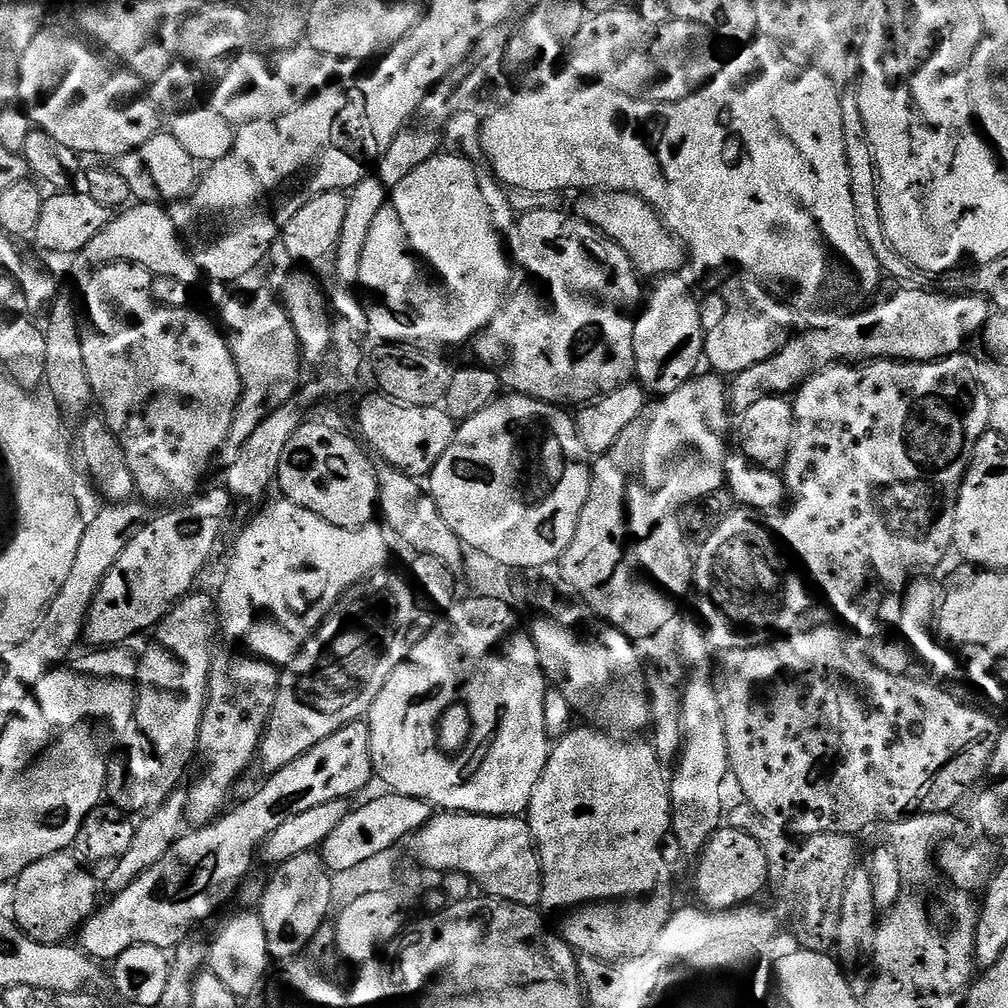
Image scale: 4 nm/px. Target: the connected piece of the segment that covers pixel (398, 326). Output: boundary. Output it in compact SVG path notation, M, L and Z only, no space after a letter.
M437 154L432 156L426 162L422 162L422 166L418 166L410 174L406 174L406 178L402 178L402 182L398 182L398 186L392 189L392 194L390 197L390 202L384 205L382 210L378 210L378 214L374 218L374 226L370 226L370 238L366 238L366 246L362 246L362 264L360 266L360 278L358 281L359 287L364 287L366 291L372 295L372 301L367 301L366 311L368 313L368 327L370 329L371 335L376 335L375 338L380 342L391 342L393 344L414 344L417 346L431 346L436 350L444 350L440 348L456 348L459 344L464 344L467 342L475 341L476 336L481 330L486 327L490 321L494 318L494 314L504 305L506 297L509 295L510 287L508 288L508 283L512 280L512 272L514 273L513 265L510 263L509 253L506 251L506 240L500 237L500 232L507 233L509 231L510 225L514 220L514 209L510 203L510 196L507 191L491 175L483 176L482 173L476 169L477 165L473 161L467 160L464 156L454 156L451 154Z

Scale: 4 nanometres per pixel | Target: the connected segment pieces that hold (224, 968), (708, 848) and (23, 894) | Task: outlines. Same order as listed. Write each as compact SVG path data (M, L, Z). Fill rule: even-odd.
M240 910L237 916L232 916L216 932L216 937L206 948L206 964L219 980L224 983L238 998L248 998L257 991L256 988L265 983L270 972L270 957L268 955L268 939L262 926L259 911Z
M722 826L706 842L696 864L696 896L705 908L739 908L755 901L768 884L768 863L762 846L750 834Z
M68 850L55 852L53 856L47 856L31 864L14 881L16 893L12 896L12 908L10 907L10 912L16 923L20 925L20 929L34 939L41 940L43 944L59 944L67 941L71 937L68 935L72 931L73 935L98 907L98 899L96 900L96 880L87 871L91 872Z

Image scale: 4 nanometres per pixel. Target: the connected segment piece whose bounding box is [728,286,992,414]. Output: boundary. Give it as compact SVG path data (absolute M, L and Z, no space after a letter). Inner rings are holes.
M892 286L874 304L844 316L828 326L812 328L802 334L789 337L778 354L771 355L763 362L755 363L739 372L729 383L729 405L733 411L742 414L762 398L772 395L787 395L799 387L819 368L843 362L867 362L875 359L902 360L919 362L939 360L945 356L957 355L964 342L974 333L976 335L987 324L992 313L991 303L977 293L943 293L939 290L922 290L920 286Z

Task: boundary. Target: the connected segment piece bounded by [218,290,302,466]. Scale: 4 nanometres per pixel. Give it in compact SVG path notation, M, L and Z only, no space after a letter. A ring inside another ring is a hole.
M265 290L252 292L249 296L235 296L225 300L218 308L218 324L228 341L242 382L234 420L218 453L219 463L224 466L238 458L238 450L242 450L246 438L262 426L267 416L274 414L278 406L290 402L296 395L302 365L298 334L294 334L294 326L290 326L290 318L277 300L276 293Z

